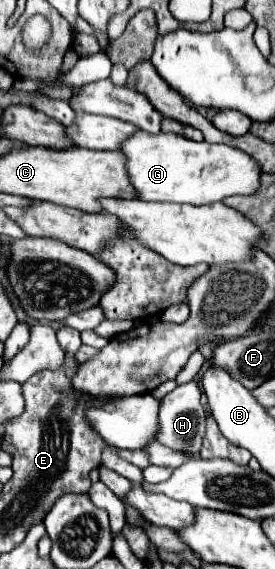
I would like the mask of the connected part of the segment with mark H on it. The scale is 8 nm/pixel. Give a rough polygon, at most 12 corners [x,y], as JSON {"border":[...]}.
{"border":[[196,381],[160,401],[158,443],[200,455],[206,411]]}

